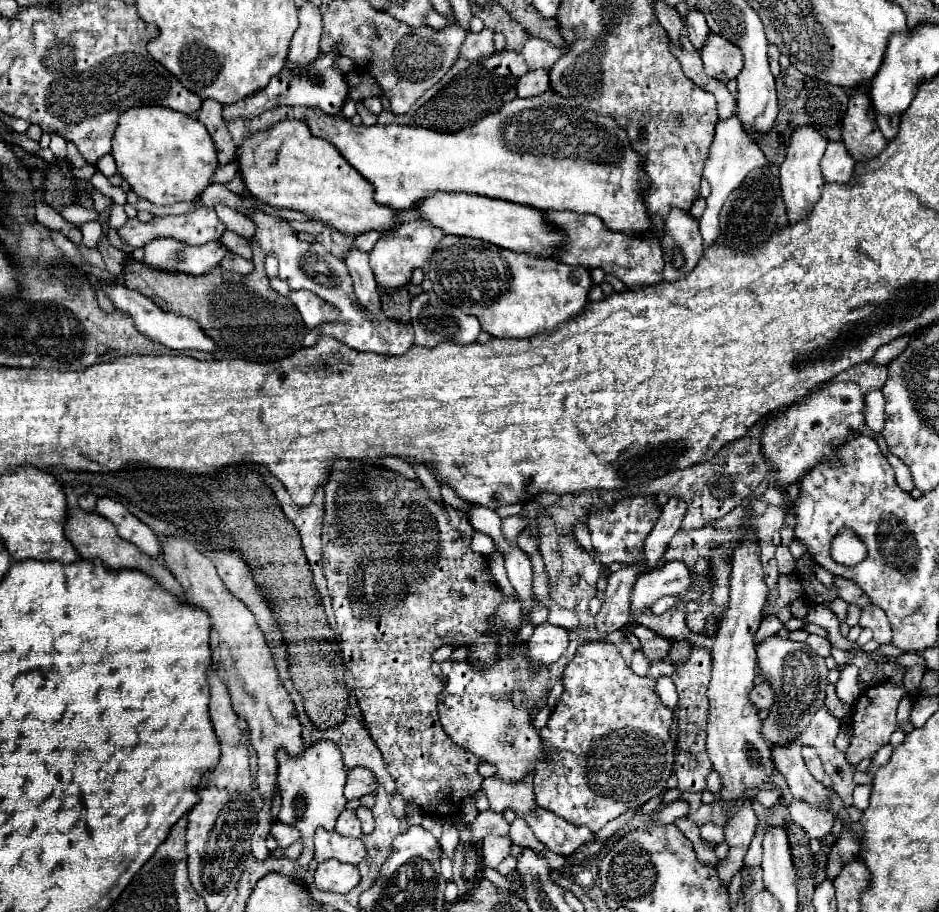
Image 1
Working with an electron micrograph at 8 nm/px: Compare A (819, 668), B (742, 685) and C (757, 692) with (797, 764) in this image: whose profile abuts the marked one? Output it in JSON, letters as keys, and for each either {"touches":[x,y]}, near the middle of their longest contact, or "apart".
{"A":{"touches":[785,744]},"B":{"touches":[772,757]},"C":"apart"}

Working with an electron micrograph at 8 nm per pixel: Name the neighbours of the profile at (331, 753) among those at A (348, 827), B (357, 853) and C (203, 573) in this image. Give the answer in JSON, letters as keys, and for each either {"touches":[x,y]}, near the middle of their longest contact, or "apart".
{"A":{"touches":[337,818]},"B":{"touches":[313,836]},"C":{"touches":[276,760]}}

